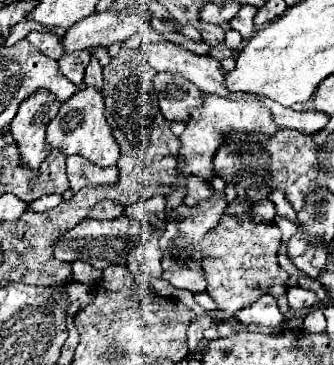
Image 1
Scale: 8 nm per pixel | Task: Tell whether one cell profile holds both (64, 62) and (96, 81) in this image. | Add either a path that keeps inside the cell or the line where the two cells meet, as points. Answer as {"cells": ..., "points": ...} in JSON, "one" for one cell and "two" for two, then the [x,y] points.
{"cells":"two","points":[[83,87],[84,73],[86,67],[88,66],[88,63],[90,62],[90,59],[93,56]]}

